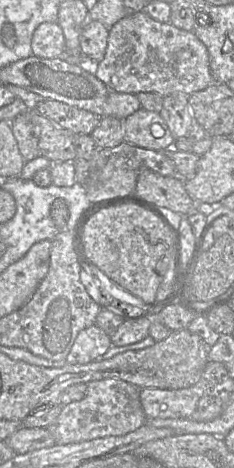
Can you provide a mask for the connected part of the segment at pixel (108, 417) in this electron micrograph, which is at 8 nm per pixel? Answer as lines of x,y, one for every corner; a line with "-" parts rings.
106,378
87,383
86,396
63,406
53,424
46,427
55,445
90,441
108,436
122,436
148,422
140,401
140,388
118,378

